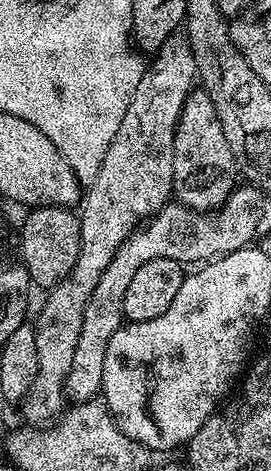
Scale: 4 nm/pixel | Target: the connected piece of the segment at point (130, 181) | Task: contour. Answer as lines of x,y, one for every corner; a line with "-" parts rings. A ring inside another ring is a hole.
174,34
167,38
167,42
163,42
163,46
152,60
146,67
143,78
139,78
139,86
135,86
131,106
127,106
127,114
123,114
123,122
119,122
119,130
115,130
115,138
111,146
107,146
107,154
103,154
103,166
99,174
95,174
92,184
88,185
80,201
81,241
75,266
71,266
71,270
58,284
48,289
46,296
49,297
42,302
41,313
38,314
37,320
35,319
35,347
39,353
39,370
35,374
35,382
31,382
31,390
19,404
22,414
25,415
26,425
45,426
62,415
67,404
65,383
71,370
75,345
79,343
79,334
83,330
83,314
87,310
91,294
95,294
95,286
99,286
99,278
103,278
107,266
111,266
115,254
133,235
138,225
164,208
173,196
175,130
177,121
181,119
181,108
185,105
189,93
194,91
195,81
198,79
188,35

